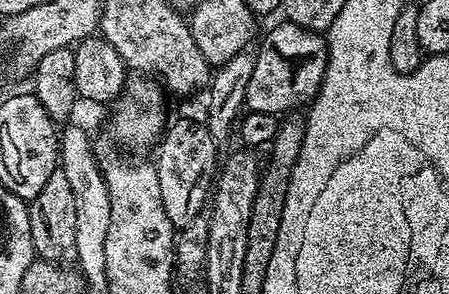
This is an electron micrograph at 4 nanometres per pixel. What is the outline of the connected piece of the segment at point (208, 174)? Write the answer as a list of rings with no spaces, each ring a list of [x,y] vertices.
[[[175,118],[166,125],[158,141],[158,148],[159,157],[154,157],[153,163],[157,170],[157,182],[161,182],[161,206],[165,206],[169,222],[176,229],[183,230],[186,224],[191,224],[198,218],[203,207],[208,207],[217,175],[217,145],[213,142],[206,123]]]

